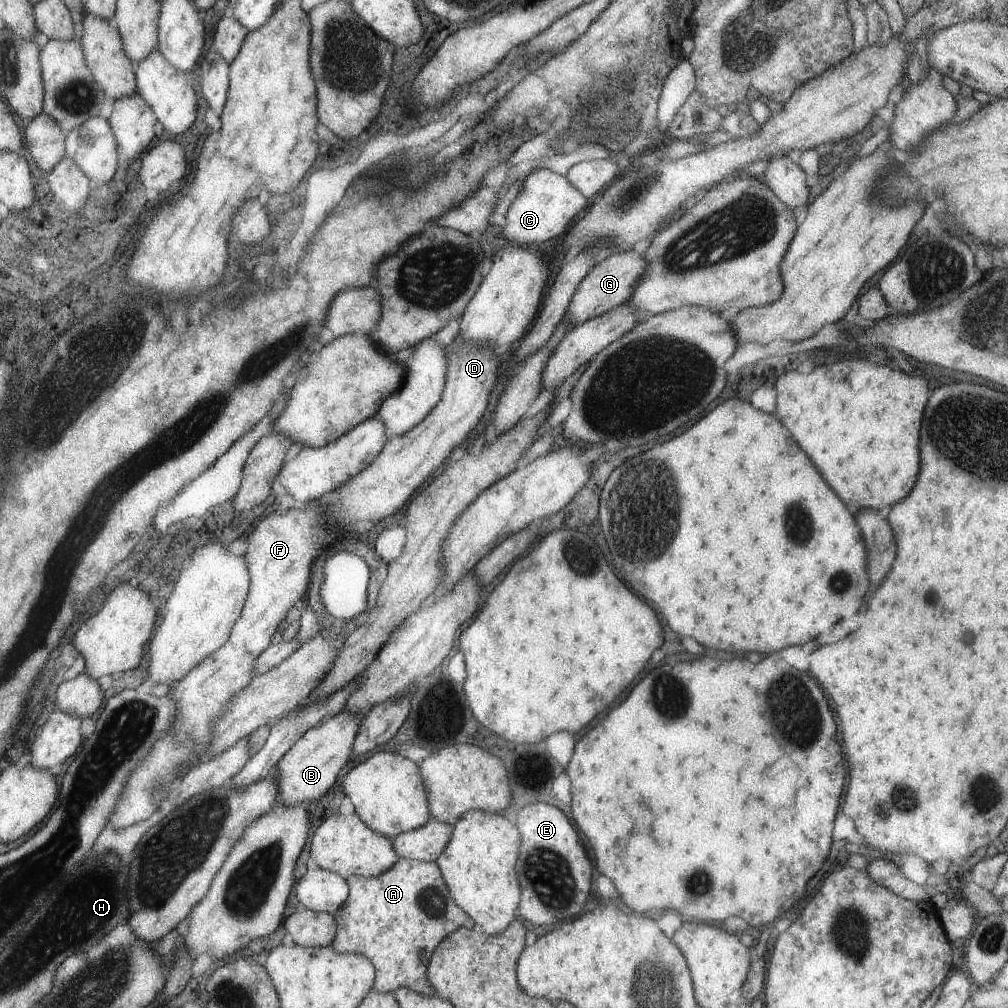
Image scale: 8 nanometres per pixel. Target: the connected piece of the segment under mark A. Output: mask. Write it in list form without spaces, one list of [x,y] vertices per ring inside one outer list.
[[[398,857],[389,870],[374,877],[349,875],[345,878],[348,886],[346,901],[332,914],[336,922],[336,933],[332,947],[338,953],[361,953],[374,966],[372,990],[378,993],[392,993],[405,987],[422,997],[436,994],[429,984],[426,968],[435,947],[448,934],[459,927],[476,928],[473,919],[463,912],[451,898],[449,889],[434,862],[419,862]]]

